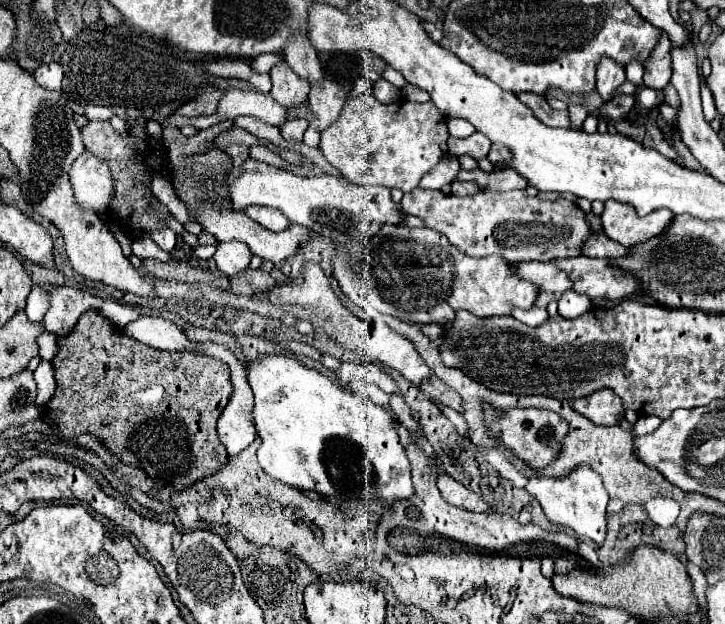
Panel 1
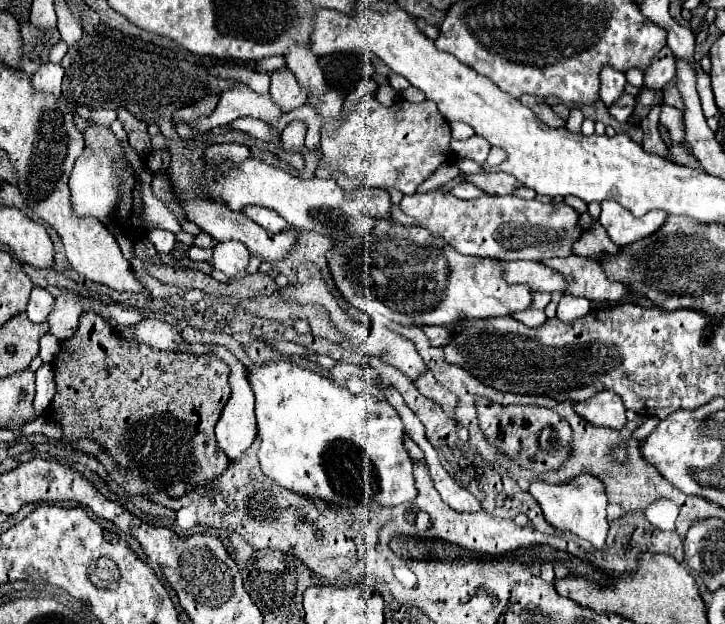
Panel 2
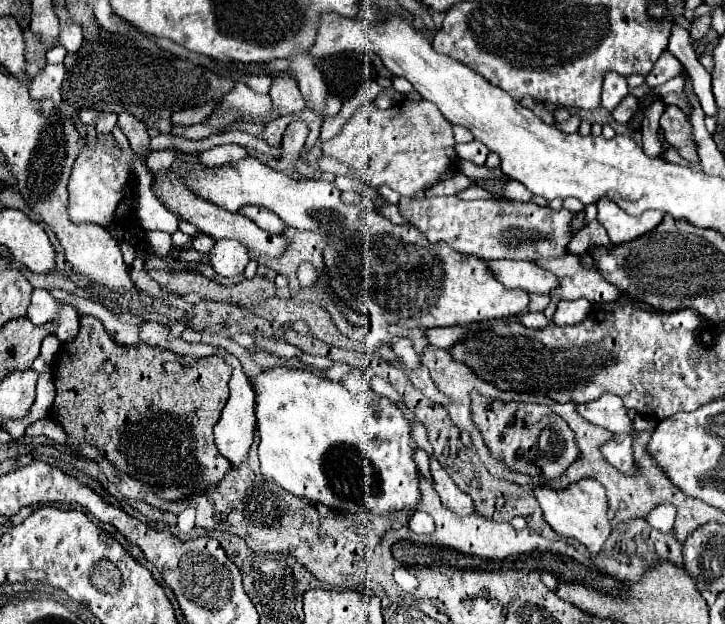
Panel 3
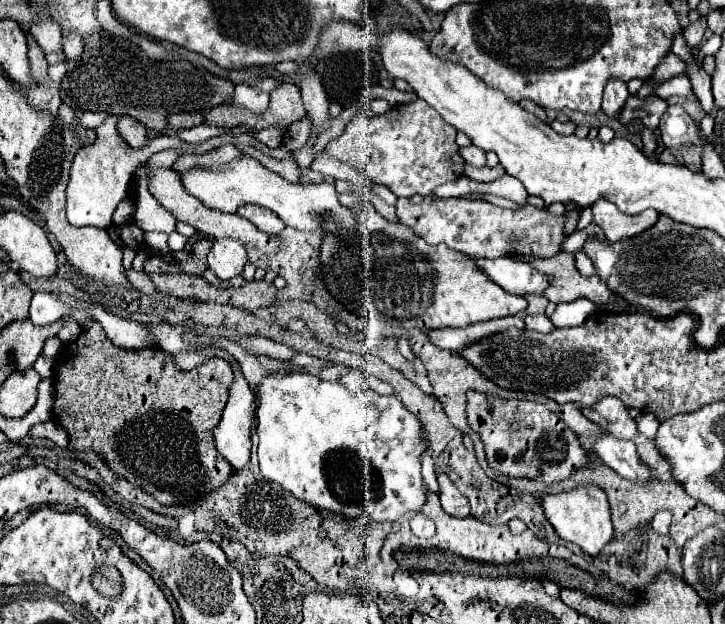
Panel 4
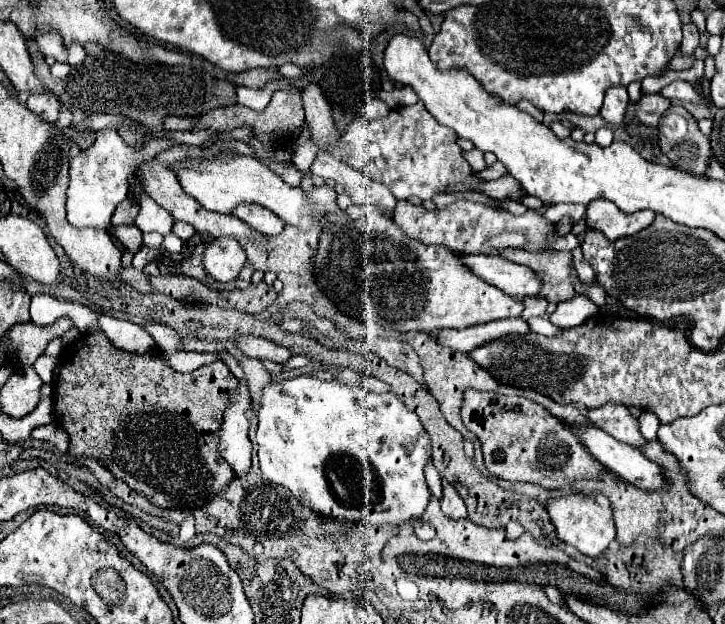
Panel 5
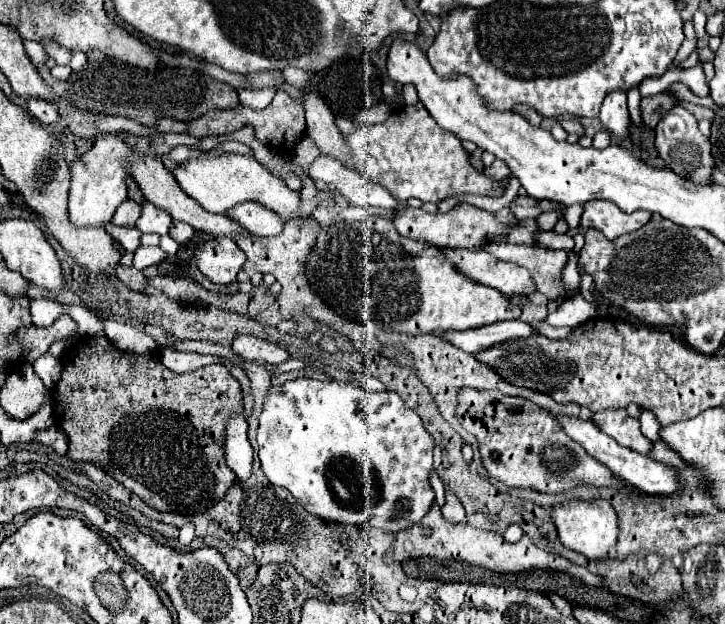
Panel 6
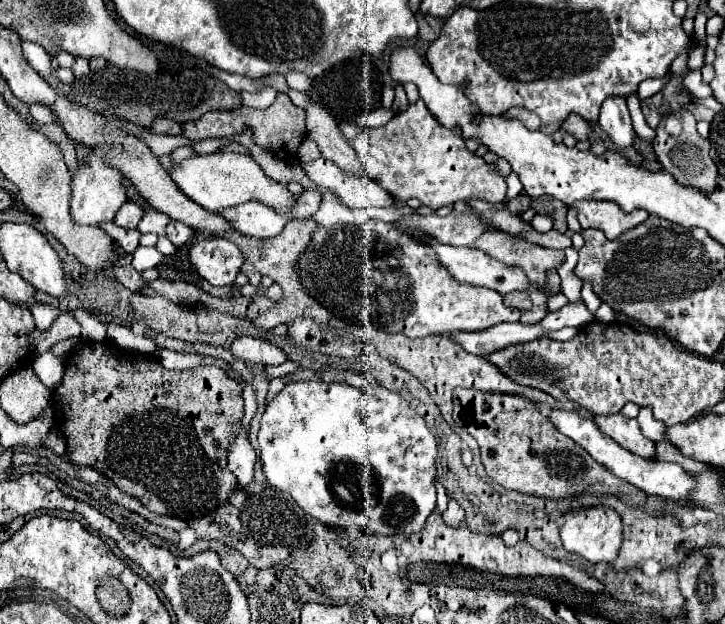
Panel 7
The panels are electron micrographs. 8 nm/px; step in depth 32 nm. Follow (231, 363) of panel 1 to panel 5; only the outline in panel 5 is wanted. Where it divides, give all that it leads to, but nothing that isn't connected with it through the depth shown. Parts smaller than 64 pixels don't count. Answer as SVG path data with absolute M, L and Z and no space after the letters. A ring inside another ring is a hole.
M238 382L236 396L224 412L222 426L218 430L218 450L224 460L232 466L236 476L244 476L250 470L252 444L248 440L248 426L252 416L252 398L248 386Z

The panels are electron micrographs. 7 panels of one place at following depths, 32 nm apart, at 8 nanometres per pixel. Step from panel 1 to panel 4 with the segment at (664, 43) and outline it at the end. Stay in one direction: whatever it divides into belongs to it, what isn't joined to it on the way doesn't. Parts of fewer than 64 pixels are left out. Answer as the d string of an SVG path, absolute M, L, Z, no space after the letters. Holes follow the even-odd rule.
M668 54L666 58L660 60L660 64L656 66L656 70L654 70L654 74L650 76L650 80L656 82L656 84L662 84L662 82L666 82L666 80L682 74L684 70L686 70L686 64L684 64L678 56Z

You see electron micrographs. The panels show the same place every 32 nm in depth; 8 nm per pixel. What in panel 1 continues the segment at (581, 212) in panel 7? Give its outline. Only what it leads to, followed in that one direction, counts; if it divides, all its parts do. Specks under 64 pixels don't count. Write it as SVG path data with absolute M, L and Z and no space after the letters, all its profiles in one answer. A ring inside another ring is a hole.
M608 200L602 212L602 224L608 238L624 244L636 246L654 236L666 232L674 214L666 208L650 212L648 216L638 216L630 204L622 204L616 200Z

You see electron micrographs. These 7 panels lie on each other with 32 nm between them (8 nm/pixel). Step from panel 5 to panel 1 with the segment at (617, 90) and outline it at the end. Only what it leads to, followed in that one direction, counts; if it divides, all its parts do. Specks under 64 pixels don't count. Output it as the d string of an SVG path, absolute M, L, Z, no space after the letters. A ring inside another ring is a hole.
M602 56L596 68L596 90L600 96L604 96L606 100L610 100L612 92L626 80L626 72L624 66L620 66L618 62L614 62L610 56Z

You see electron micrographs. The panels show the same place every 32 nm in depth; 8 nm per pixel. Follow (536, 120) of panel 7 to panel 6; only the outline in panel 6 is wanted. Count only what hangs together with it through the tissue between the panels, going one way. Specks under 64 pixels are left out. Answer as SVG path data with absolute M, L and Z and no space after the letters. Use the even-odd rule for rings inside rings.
M524 103L518 104L513 108L513 110L527 118L530 124L532 124L533 126L540 126L542 122L542 116L540 116L540 114L538 114L538 112L536 112L536 110L532 108L532 106Z

